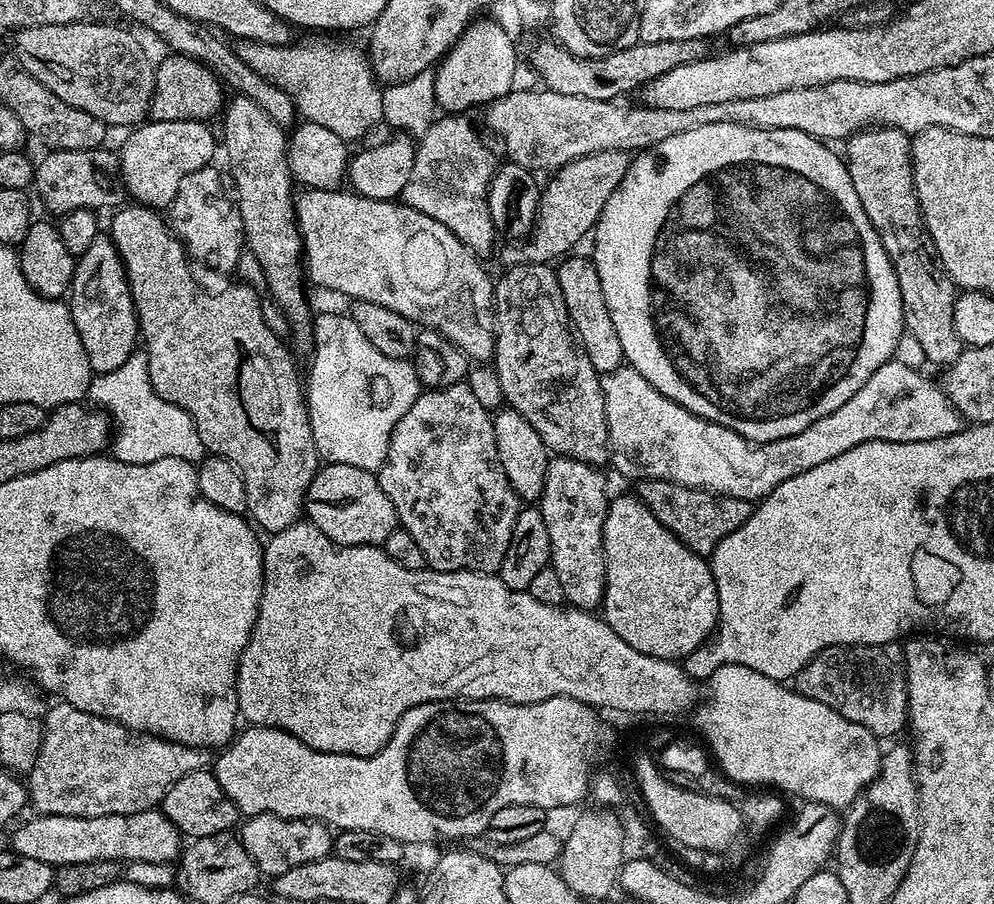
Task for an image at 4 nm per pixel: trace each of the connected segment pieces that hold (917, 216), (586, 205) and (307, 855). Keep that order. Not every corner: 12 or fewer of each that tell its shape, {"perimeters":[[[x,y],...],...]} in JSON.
{"perimeters":[[[909,133],[847,137],[858,202],[898,278],[906,332],[951,366],[958,289],[936,259]],[[629,153],[586,154],[543,185],[505,265],[551,265],[595,229]],[[263,812],[238,838],[264,878],[333,855],[320,820]]]}

